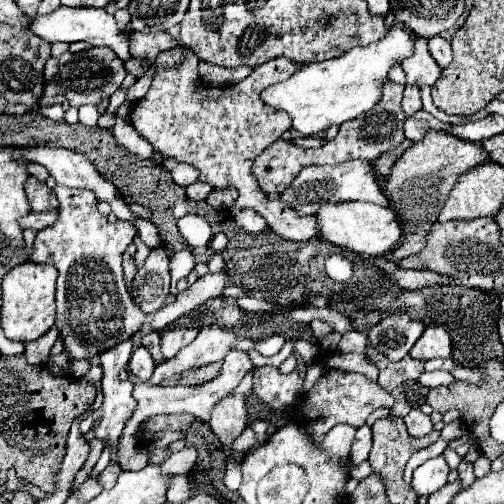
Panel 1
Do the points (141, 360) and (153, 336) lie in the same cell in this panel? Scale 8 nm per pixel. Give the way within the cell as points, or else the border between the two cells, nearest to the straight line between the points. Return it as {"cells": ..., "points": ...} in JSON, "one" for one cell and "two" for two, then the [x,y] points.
{"cells":"two","points":[[143,346],[150,351],[150,354],[152,355],[152,358],[154,359],[154,362],[157,365]]}

